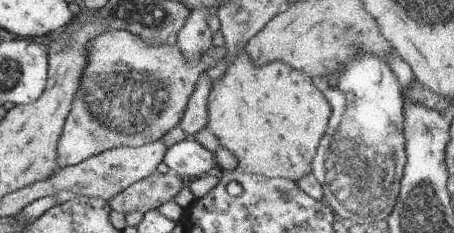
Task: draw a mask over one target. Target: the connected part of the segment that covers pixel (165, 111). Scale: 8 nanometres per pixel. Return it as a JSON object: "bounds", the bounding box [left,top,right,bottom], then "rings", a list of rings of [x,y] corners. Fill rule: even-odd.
{"bounds":[55,30,198,172],"rings":[[[108,30],[90,39],[86,67],[58,138],[55,172],[118,146],[138,147],[160,139],[178,125],[198,75],[198,69],[186,61],[178,45],[148,45],[126,30]]]}

